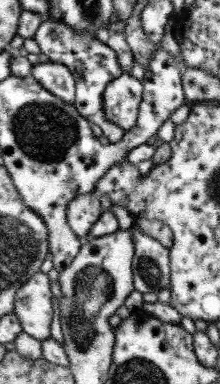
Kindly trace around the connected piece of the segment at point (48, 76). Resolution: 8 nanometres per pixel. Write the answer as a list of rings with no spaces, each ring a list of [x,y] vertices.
[[[49,61],[37,63],[32,66],[32,77],[52,96],[66,102],[66,104],[73,105],[75,83],[68,68]]]

